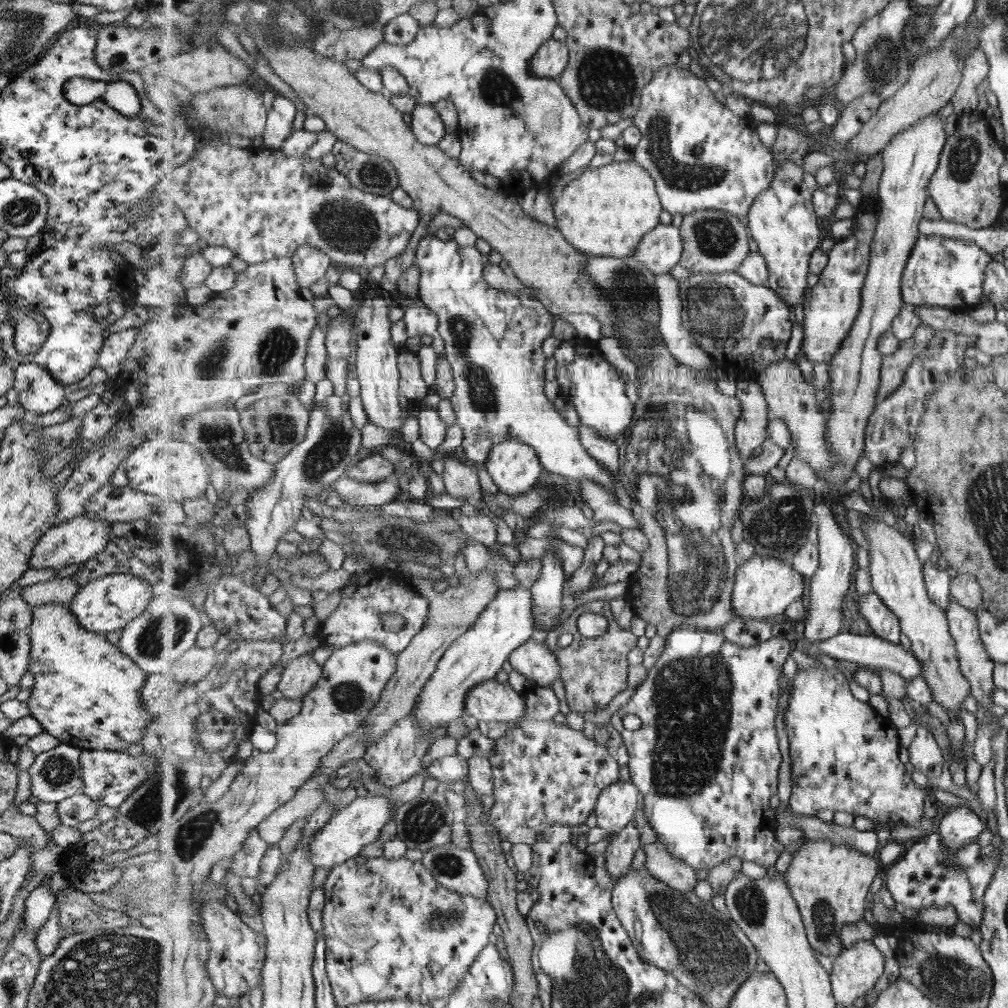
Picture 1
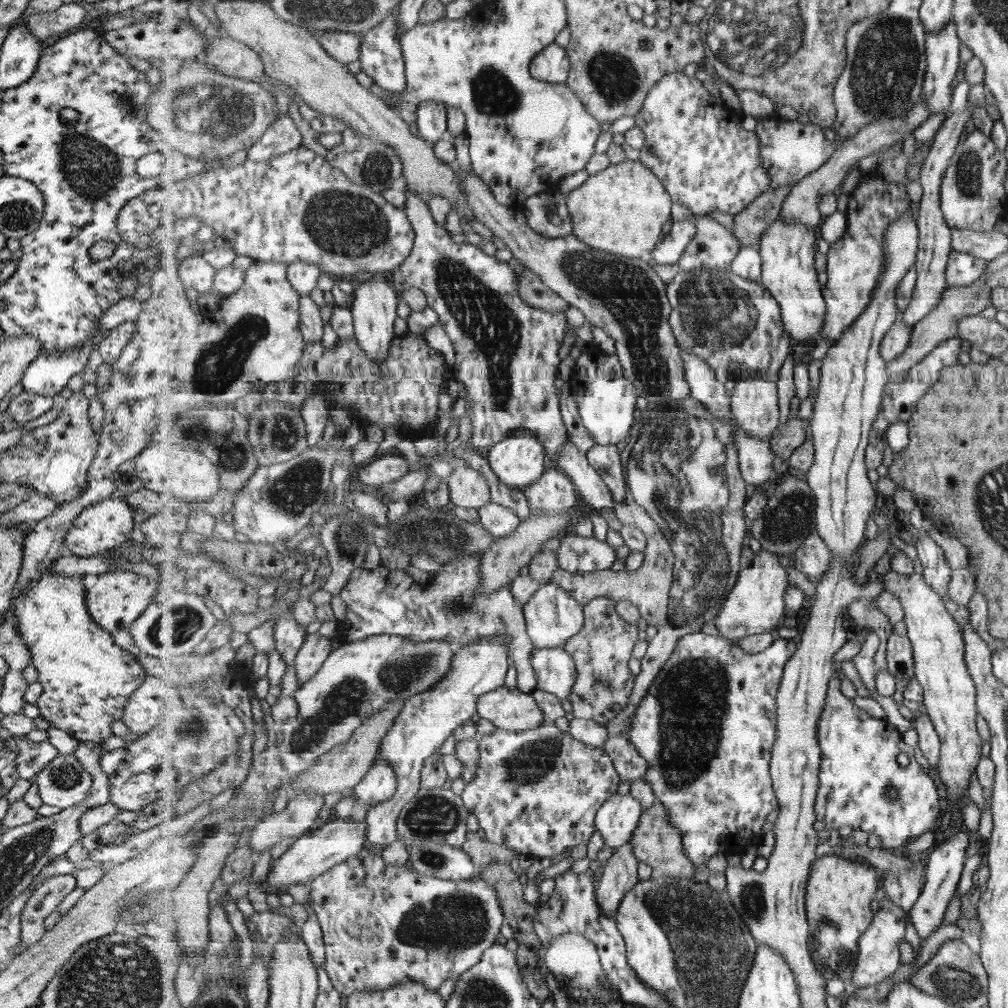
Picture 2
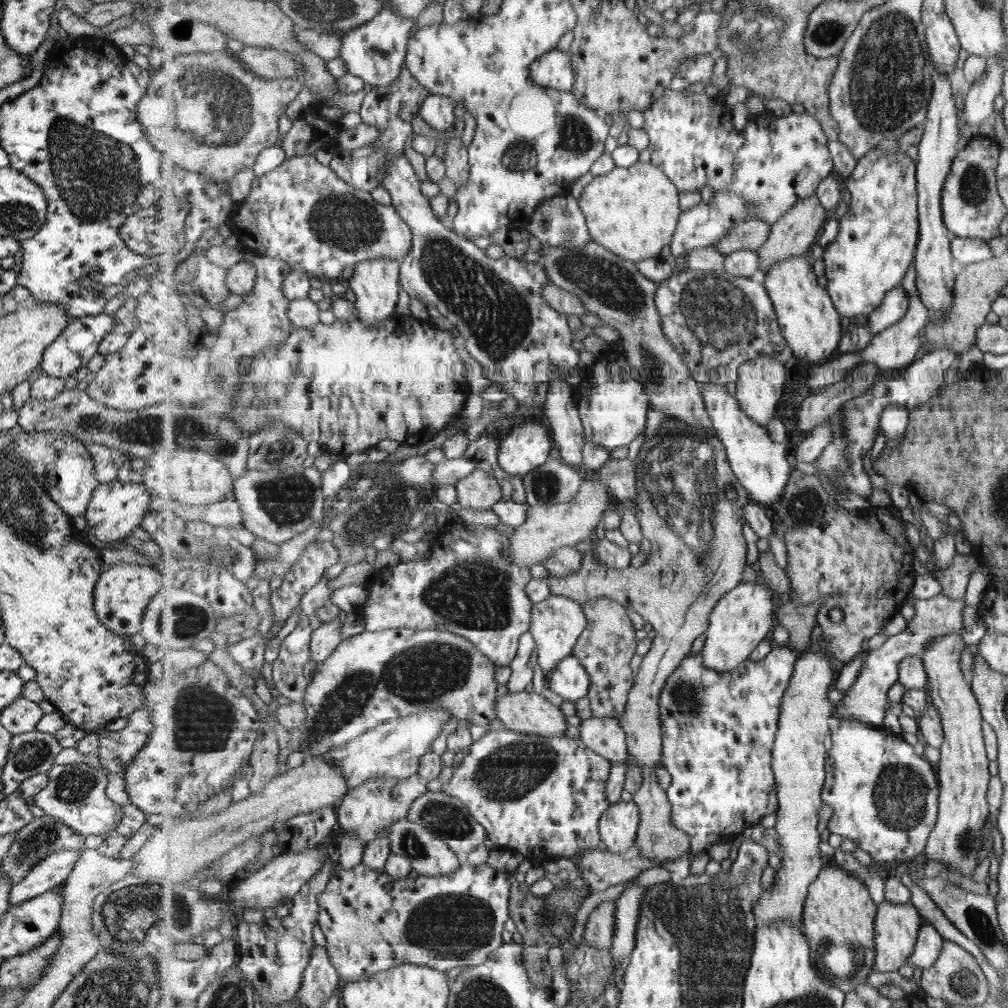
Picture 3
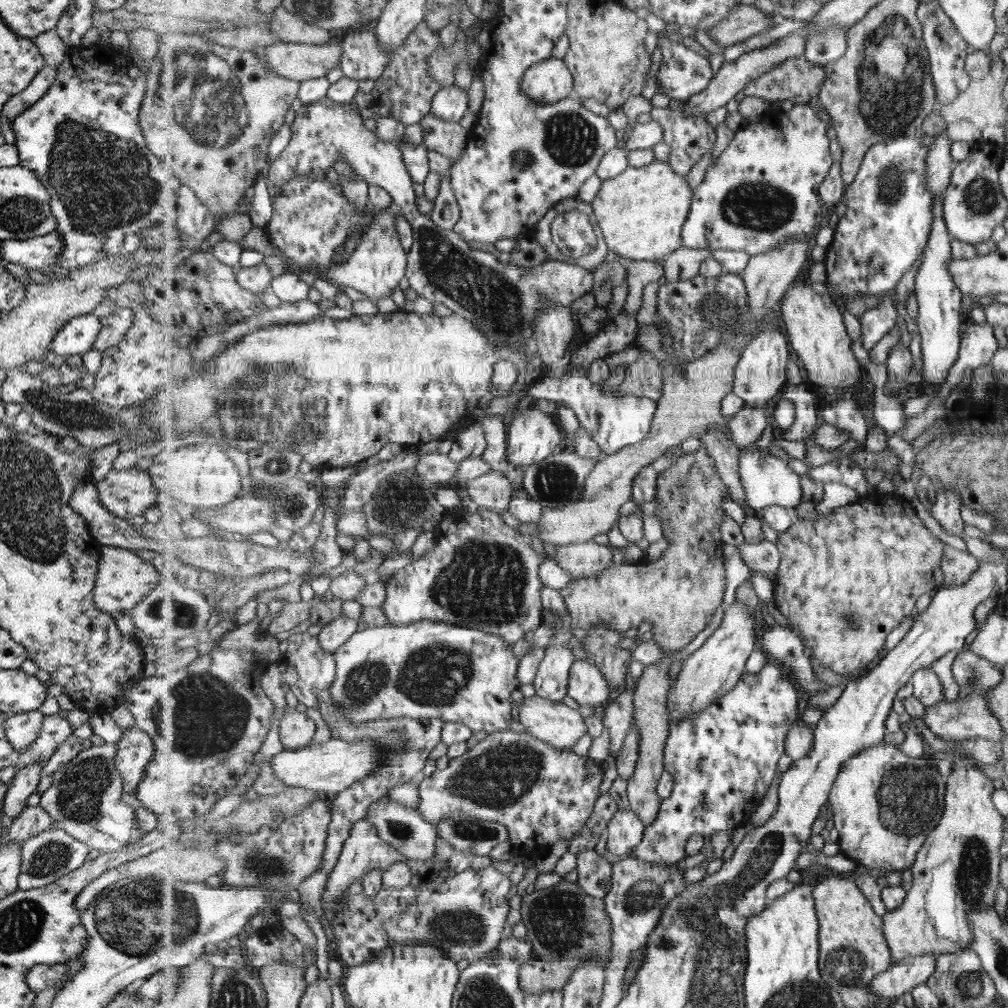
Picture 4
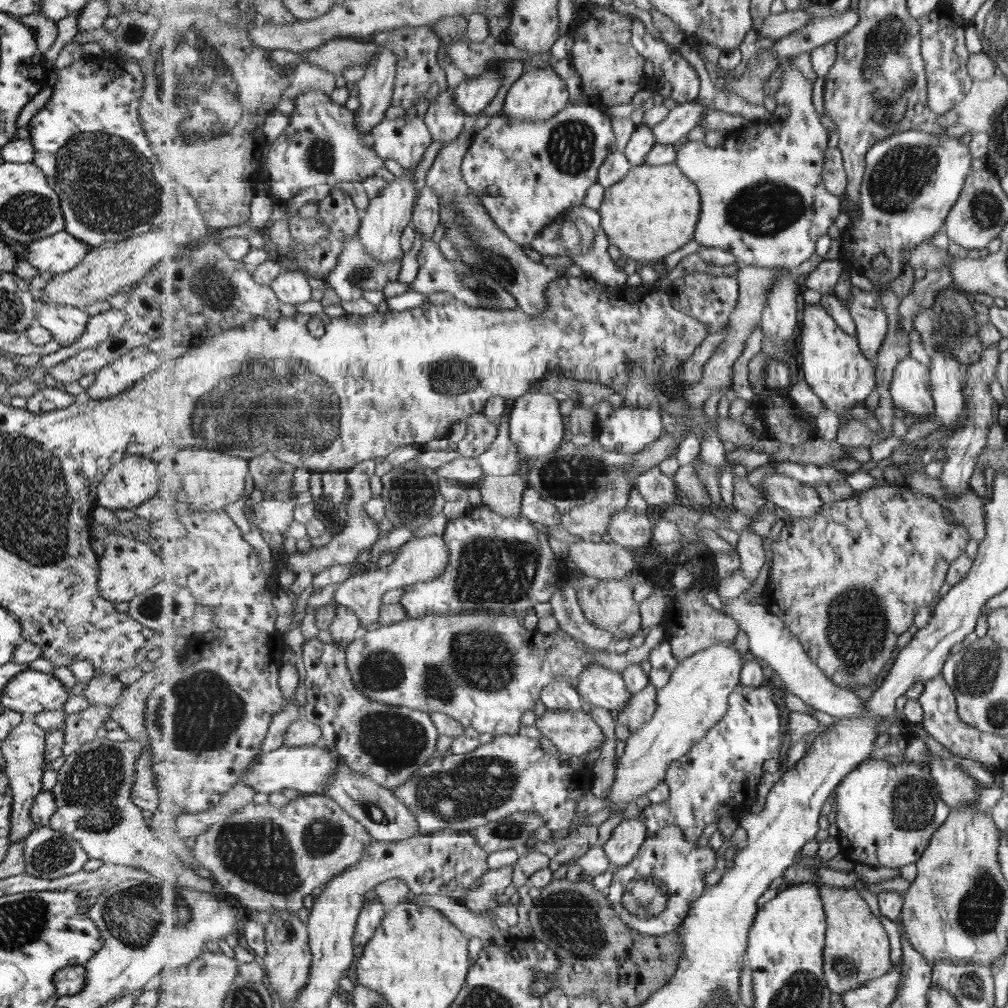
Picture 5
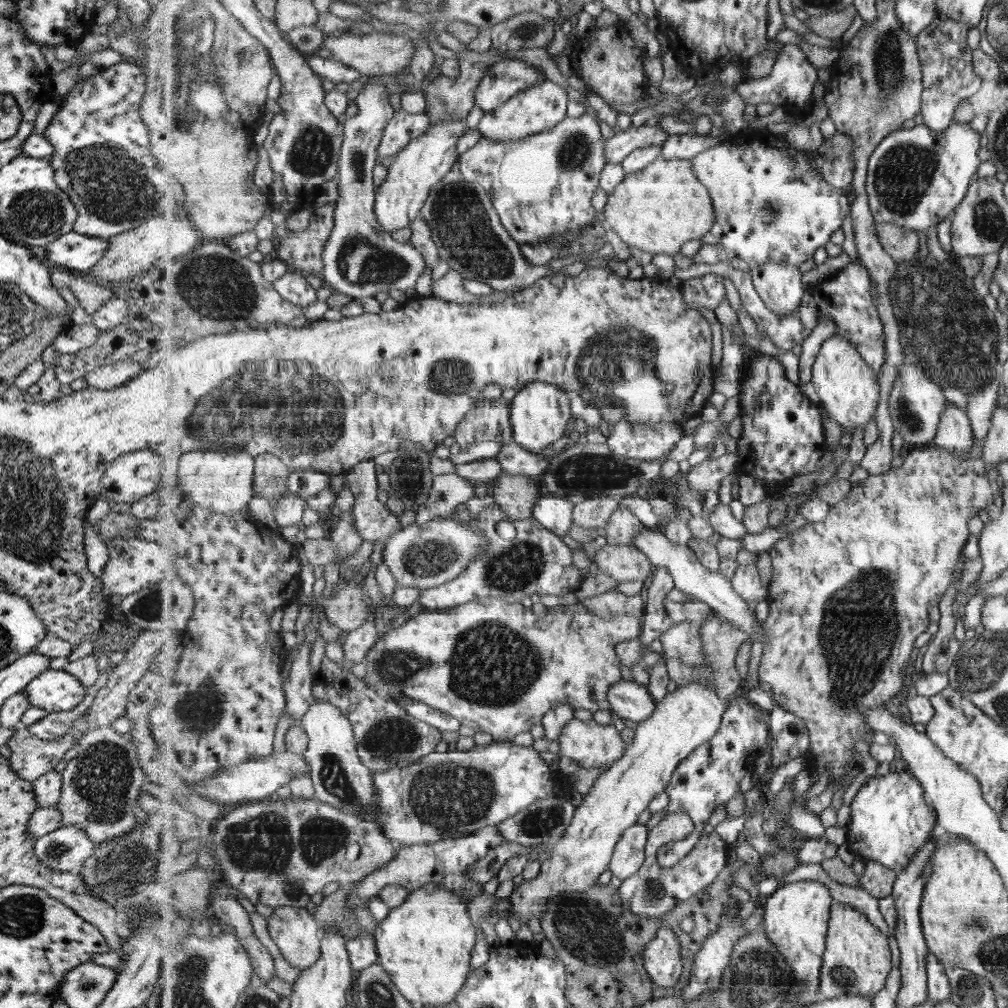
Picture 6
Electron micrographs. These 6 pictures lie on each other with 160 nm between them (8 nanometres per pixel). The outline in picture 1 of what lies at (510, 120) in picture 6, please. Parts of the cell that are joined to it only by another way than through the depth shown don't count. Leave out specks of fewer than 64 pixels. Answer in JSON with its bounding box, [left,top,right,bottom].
[531,37,570,80]

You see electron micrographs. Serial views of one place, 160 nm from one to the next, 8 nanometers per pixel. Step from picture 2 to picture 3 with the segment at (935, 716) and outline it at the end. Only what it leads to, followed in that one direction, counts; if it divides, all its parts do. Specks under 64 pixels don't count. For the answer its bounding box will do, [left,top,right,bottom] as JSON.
[921,634,991,879]

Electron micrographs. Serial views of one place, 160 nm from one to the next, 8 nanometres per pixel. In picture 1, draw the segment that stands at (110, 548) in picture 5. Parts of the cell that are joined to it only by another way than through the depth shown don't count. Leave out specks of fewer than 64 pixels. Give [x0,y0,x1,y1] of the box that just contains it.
[67,573,152,634]

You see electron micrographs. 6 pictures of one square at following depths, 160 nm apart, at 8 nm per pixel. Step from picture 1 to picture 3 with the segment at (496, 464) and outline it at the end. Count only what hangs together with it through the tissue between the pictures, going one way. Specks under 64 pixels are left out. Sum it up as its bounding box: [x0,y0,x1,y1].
[499,421,555,479]

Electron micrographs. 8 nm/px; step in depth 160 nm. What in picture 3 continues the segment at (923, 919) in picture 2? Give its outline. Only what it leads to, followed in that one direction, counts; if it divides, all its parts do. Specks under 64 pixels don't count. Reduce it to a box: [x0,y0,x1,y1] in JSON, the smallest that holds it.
[907,919,945,973]

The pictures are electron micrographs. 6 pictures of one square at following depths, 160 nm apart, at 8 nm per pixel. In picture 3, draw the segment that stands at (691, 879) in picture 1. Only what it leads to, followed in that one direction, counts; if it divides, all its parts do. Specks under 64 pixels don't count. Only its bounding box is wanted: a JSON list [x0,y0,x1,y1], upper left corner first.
[548,415,751,862]

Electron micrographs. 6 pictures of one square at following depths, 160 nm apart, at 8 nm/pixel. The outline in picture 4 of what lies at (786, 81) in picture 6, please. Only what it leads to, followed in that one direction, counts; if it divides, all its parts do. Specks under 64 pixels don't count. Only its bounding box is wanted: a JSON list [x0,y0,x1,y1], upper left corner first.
[683,104,834,256]

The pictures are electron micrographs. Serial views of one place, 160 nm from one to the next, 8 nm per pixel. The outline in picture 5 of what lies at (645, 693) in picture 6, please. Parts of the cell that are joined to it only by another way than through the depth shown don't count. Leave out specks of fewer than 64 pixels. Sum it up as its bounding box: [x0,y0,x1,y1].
[578,664,633,714]

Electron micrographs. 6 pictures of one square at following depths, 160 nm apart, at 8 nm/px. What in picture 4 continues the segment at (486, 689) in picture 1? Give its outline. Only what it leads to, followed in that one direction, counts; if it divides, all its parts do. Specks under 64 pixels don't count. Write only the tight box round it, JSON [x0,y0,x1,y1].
[519,695,587,751]

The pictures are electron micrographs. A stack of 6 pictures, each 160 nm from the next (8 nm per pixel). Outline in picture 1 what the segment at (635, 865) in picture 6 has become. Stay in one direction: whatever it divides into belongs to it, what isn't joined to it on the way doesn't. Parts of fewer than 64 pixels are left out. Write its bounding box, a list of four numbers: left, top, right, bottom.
[595,781,642,835]

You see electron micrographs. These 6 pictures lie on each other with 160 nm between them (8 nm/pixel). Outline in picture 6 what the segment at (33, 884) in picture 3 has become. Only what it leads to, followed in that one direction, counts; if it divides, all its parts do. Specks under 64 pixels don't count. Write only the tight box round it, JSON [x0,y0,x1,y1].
[32,825,95,874]

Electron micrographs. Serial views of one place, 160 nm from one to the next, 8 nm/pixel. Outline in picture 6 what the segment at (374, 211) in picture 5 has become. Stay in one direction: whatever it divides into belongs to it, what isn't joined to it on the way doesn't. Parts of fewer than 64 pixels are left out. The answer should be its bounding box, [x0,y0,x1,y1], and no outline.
[375,120,467,234]

